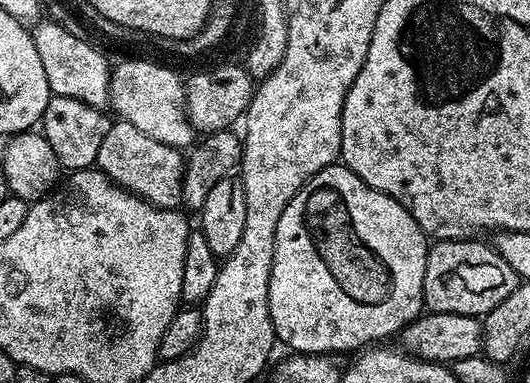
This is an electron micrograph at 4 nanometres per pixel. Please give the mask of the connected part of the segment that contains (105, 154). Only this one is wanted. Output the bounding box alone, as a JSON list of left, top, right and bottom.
[96,118,183,209]

